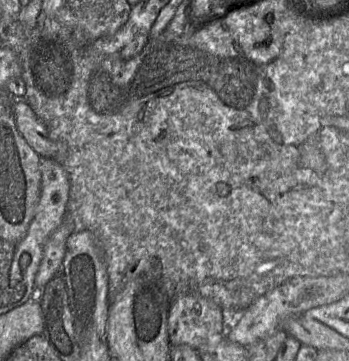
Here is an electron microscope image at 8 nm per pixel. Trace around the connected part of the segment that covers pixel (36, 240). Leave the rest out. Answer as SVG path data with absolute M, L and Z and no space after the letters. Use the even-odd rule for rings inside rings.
M39 155L39 164L41 169L41 193L35 215L29 225L29 228L16 246L16 256L28 254L30 262L24 271L22 282L17 285L17 290L21 293L28 289L31 293L33 287L33 277L37 273L39 265L43 257L44 246L54 232L54 230L62 223L66 214L67 202L70 192L69 176L65 168L54 158L43 157Z

